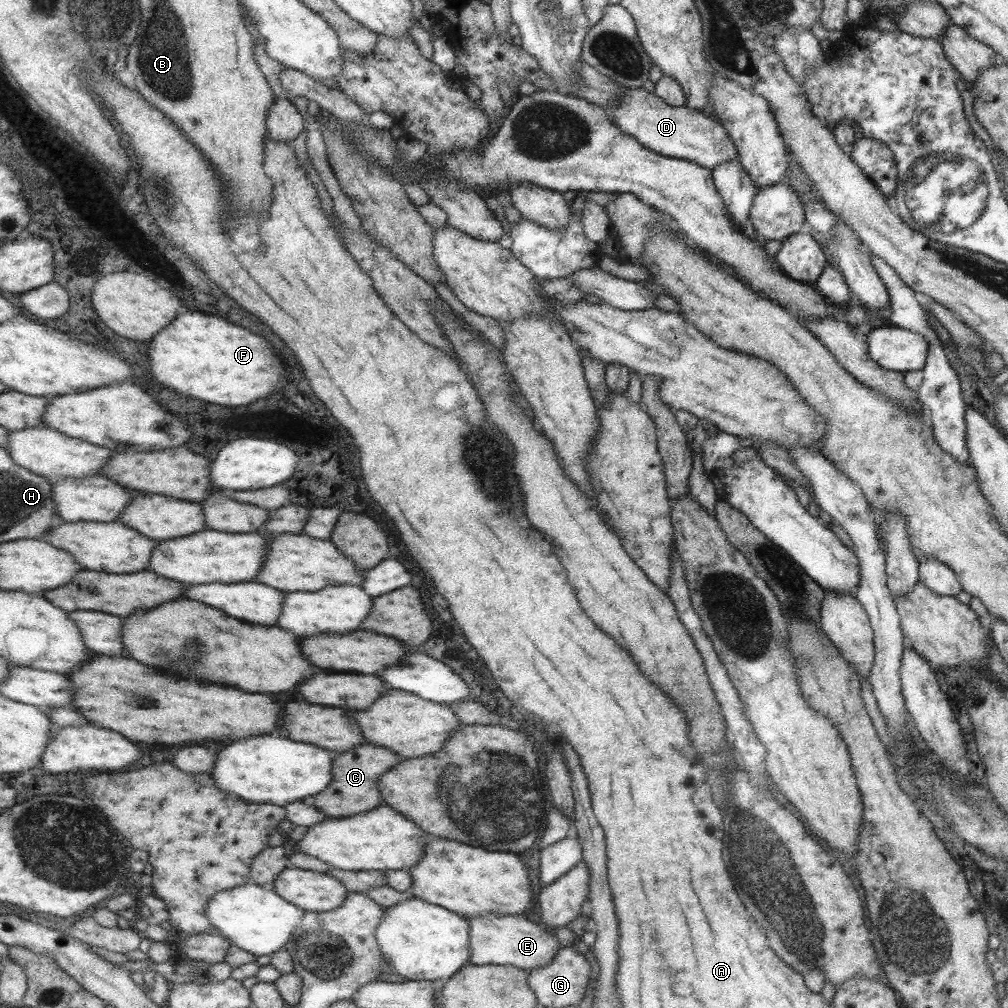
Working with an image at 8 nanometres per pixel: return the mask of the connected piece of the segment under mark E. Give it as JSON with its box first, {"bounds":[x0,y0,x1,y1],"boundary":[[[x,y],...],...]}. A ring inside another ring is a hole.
{"bounds":[469,912,560,971],"boundary":[[[487,912],[485,916],[474,916],[469,920],[472,935],[471,946],[474,950],[470,958],[473,965],[511,965],[525,971],[541,968],[549,964],[560,949],[555,934],[545,934],[537,923],[529,918],[519,918],[518,915],[507,915],[499,912]]]}

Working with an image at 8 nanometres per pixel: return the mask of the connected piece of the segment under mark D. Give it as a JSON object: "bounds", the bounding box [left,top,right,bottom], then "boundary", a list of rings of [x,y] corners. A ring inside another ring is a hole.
{"bounds":[603,89,737,169],"boundary":[[[629,89],[609,106],[603,106],[621,132],[635,137],[645,148],[661,156],[693,161],[701,168],[712,169],[729,159],[737,159],[736,147],[719,121],[709,112],[665,104],[661,97],[645,89]]]}

